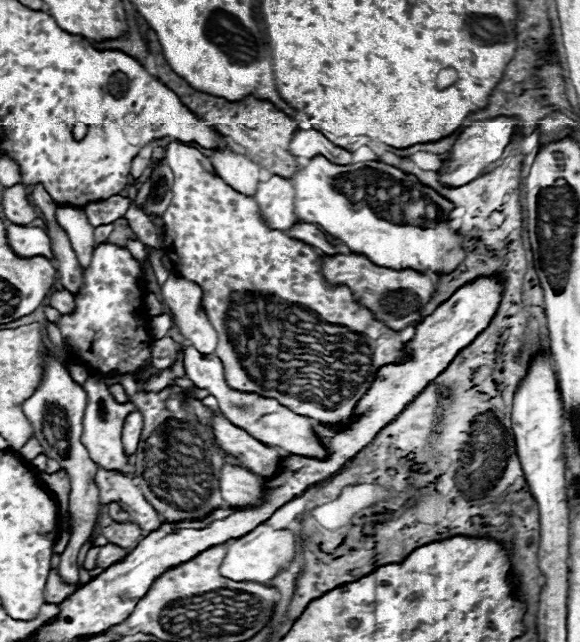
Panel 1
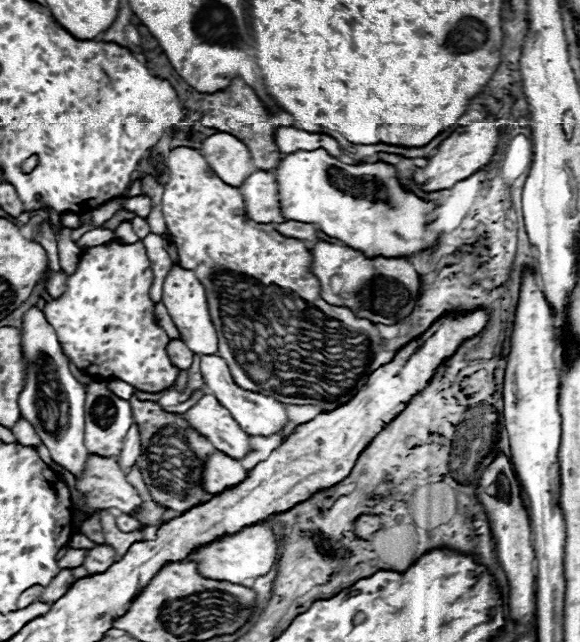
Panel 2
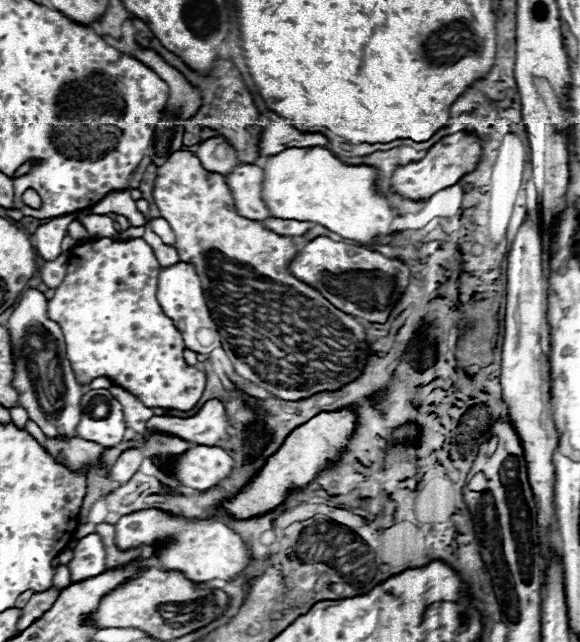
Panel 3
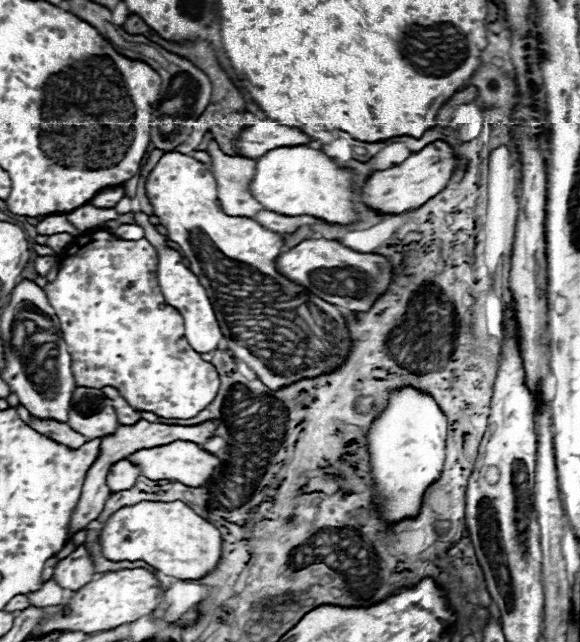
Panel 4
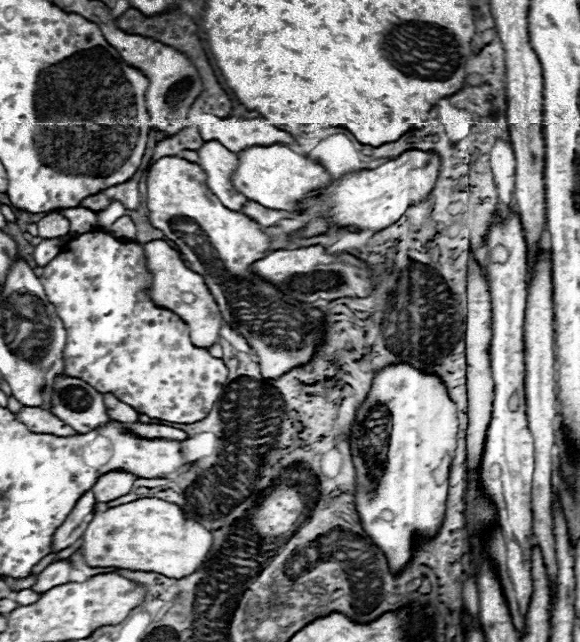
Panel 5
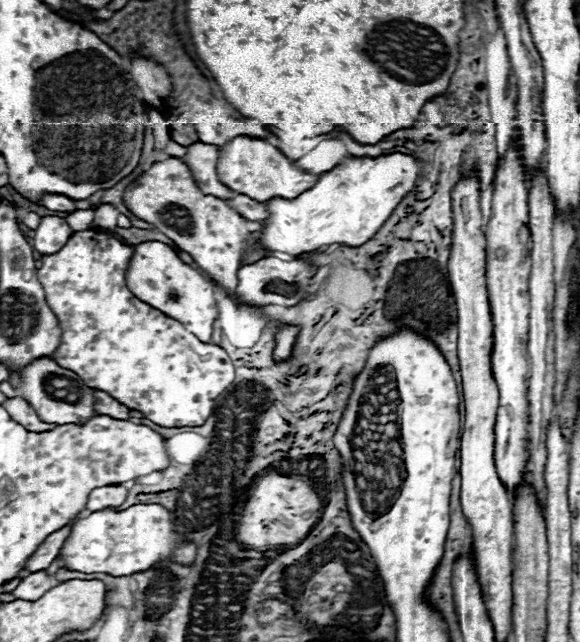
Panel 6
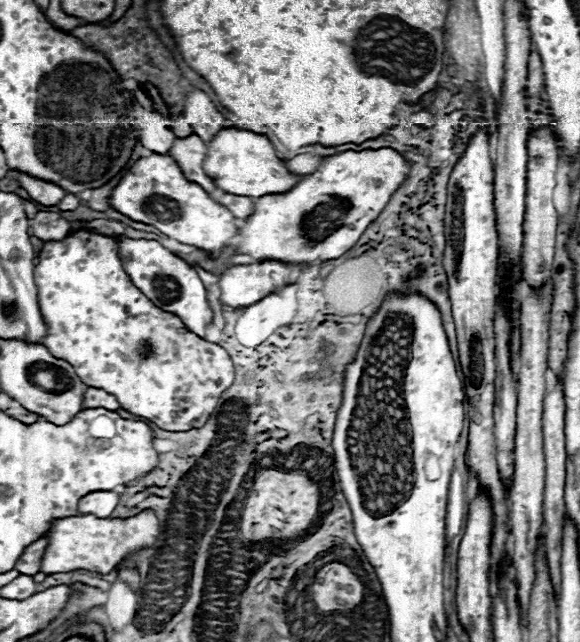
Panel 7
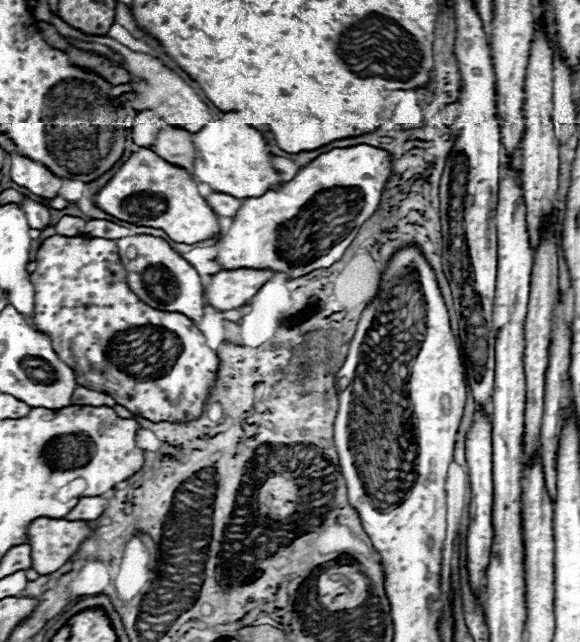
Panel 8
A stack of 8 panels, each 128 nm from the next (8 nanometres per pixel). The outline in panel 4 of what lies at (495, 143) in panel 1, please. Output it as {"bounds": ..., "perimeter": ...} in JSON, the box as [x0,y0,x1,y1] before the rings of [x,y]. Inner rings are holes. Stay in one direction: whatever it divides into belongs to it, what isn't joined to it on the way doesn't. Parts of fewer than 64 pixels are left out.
{"bounds":[362,140,460,214],"perimeter":[[[436,140],[420,152],[410,154],[402,164],[386,170],[376,170],[362,190],[362,202],[384,214],[400,214],[404,210],[418,208],[448,186],[458,164],[460,160],[456,158],[452,146],[448,142]]]}

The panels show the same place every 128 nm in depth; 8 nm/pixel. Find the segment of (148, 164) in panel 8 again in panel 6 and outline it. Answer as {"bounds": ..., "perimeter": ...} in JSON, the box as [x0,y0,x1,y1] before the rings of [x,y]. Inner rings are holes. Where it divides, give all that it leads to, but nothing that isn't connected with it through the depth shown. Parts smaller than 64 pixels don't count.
{"bounds":[124,158,250,298],"perimeter":[[[166,158],[152,164],[148,172],[126,188],[124,202],[138,218],[154,224],[180,250],[188,252],[194,258],[194,264],[202,268],[228,298],[234,298],[232,292],[236,290],[236,272],[244,266],[250,238],[248,220],[224,200],[204,194],[198,188],[190,168],[180,158]]]}

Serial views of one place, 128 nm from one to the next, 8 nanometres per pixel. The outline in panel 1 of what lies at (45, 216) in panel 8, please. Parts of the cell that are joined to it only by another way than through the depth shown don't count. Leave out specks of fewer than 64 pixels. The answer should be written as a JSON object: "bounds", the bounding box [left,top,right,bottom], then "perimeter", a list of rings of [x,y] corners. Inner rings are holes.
{"bounds":[50,290,76,314],"perimeter":[[[60,290],[60,292],[54,292],[50,296],[50,306],[56,308],[60,314],[72,314],[76,304],[74,304],[74,296],[68,292],[68,290]]]}

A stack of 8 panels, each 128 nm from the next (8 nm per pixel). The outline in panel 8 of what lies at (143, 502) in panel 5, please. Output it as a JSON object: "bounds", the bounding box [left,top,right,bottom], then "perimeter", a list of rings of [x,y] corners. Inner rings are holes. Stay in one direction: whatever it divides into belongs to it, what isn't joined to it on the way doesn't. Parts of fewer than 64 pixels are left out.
{"bounds":[28,518,92,574],"perimeter":[[[38,518],[28,526],[28,544],[32,546],[32,568],[40,574],[52,574],[62,568],[80,548],[80,544],[92,536],[92,528],[86,520],[64,520],[64,518]]]}

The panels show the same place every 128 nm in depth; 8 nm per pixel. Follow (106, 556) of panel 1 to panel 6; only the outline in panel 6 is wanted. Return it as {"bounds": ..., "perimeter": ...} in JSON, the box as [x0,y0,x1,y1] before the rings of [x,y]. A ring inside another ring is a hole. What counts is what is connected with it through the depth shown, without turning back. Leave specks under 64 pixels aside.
{"bounds":[12,570,58,600],"perimeter":[[[40,570],[40,572],[34,572],[28,578],[24,578],[12,594],[20,600],[38,600],[42,594],[46,594],[56,584],[58,582],[54,580],[54,576],[48,576],[46,570]]]}

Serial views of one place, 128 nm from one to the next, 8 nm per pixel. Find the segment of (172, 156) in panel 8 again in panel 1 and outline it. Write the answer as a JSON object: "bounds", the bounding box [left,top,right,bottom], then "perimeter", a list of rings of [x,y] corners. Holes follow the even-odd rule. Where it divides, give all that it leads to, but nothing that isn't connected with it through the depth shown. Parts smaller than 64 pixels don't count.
{"bounds":[252,176,300,230],"perimeter":[[[272,176],[268,182],[258,184],[252,198],[258,202],[262,216],[272,228],[290,230],[292,226],[300,224],[298,216],[294,214],[294,186],[290,180]]]}

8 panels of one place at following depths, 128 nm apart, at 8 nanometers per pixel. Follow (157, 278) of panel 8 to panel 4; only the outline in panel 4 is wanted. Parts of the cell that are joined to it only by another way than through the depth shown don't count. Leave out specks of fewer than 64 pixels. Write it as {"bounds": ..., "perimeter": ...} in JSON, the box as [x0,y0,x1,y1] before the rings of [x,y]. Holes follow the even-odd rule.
{"bounds":[134,212,222,354],"perimeter":[[[134,212],[134,220],[136,220],[138,226],[144,228],[144,238],[150,240],[152,246],[158,250],[158,258],[160,258],[158,260],[158,284],[160,284],[160,290],[164,294],[166,304],[172,306],[172,308],[176,308],[182,314],[184,326],[186,326],[186,340],[188,340],[188,344],[194,350],[198,350],[200,354],[216,350],[218,344],[220,344],[220,340],[222,340],[222,332],[220,332],[218,320],[214,316],[214,310],[210,306],[210,300],[208,300],[206,290],[200,284],[198,276],[194,276],[192,270],[184,266],[180,252],[176,252],[176,250],[172,250],[172,248],[166,246],[164,236],[150,224],[150,220],[148,220],[148,216],[144,212]]]}

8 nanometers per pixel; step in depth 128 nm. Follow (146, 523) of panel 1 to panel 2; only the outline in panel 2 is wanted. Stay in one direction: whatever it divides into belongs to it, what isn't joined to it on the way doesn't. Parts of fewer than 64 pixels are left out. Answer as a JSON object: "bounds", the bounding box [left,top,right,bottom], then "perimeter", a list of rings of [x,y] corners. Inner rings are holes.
{"bounds":[76,454,142,516],"perimeter":[[[90,454],[84,478],[76,480],[76,488],[88,492],[84,500],[90,510],[116,508],[124,514],[136,516],[142,506],[140,494],[132,484],[128,484],[126,474],[114,458],[98,458],[96,454]]]}

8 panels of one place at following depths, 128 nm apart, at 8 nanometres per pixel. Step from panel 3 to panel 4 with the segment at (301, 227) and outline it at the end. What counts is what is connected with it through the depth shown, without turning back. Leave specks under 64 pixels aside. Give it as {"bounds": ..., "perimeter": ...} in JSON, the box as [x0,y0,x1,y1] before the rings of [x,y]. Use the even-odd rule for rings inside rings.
{"bounds":[254,210,300,234],"perimeter":[[[268,210],[258,212],[254,216],[254,220],[260,226],[264,226],[264,228],[268,228],[272,232],[278,232],[278,234],[292,234],[292,232],[296,232],[300,228],[300,222],[298,222],[300,218],[286,218],[282,214],[274,214],[274,212],[268,212]]]}

